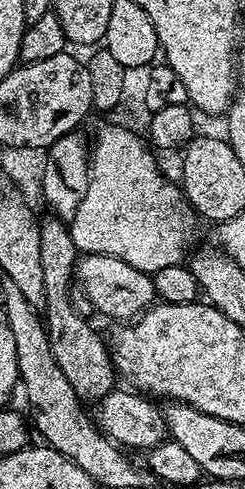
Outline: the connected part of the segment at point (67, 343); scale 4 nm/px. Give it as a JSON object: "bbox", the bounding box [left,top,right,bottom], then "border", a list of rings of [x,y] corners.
{"bbox":[39,218,115,405],"border":[[[56,218],[42,219],[41,241],[39,242],[39,259],[43,262],[43,290],[45,306],[43,323],[49,333],[51,354],[55,354],[55,362],[59,362],[59,370],[63,370],[67,382],[71,382],[71,390],[86,405],[96,405],[115,387],[115,369],[110,349],[105,348],[101,336],[85,321],[85,316],[69,301],[69,287],[75,284],[75,267],[79,253],[69,233],[69,224]]]}

